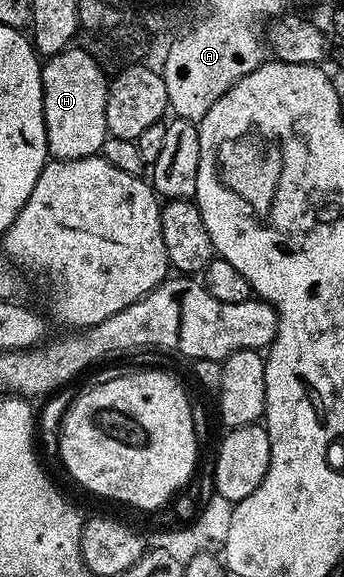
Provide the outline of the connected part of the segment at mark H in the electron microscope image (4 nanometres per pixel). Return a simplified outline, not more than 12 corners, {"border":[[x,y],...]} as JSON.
{"border":[[85,47],[42,65],[46,151],[99,155],[108,76]]}

